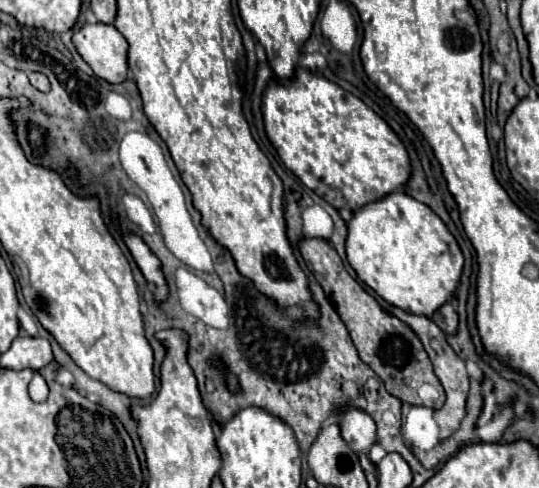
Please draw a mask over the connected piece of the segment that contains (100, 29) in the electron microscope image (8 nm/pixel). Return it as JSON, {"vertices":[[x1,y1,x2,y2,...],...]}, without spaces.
{"vertices":[[87,23,75,31,73,45,97,77,109,83,123,83,129,79,129,45,113,25]]}

